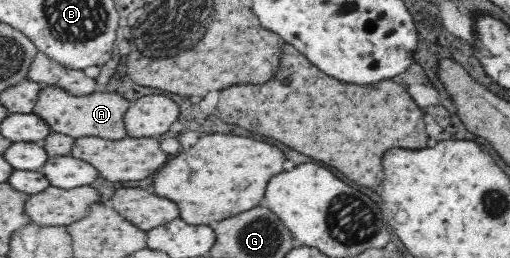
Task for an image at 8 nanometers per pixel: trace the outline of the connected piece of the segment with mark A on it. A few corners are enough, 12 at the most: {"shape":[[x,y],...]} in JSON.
{"shape":[[39,93],[35,115],[75,139],[127,137],[117,93]]}

